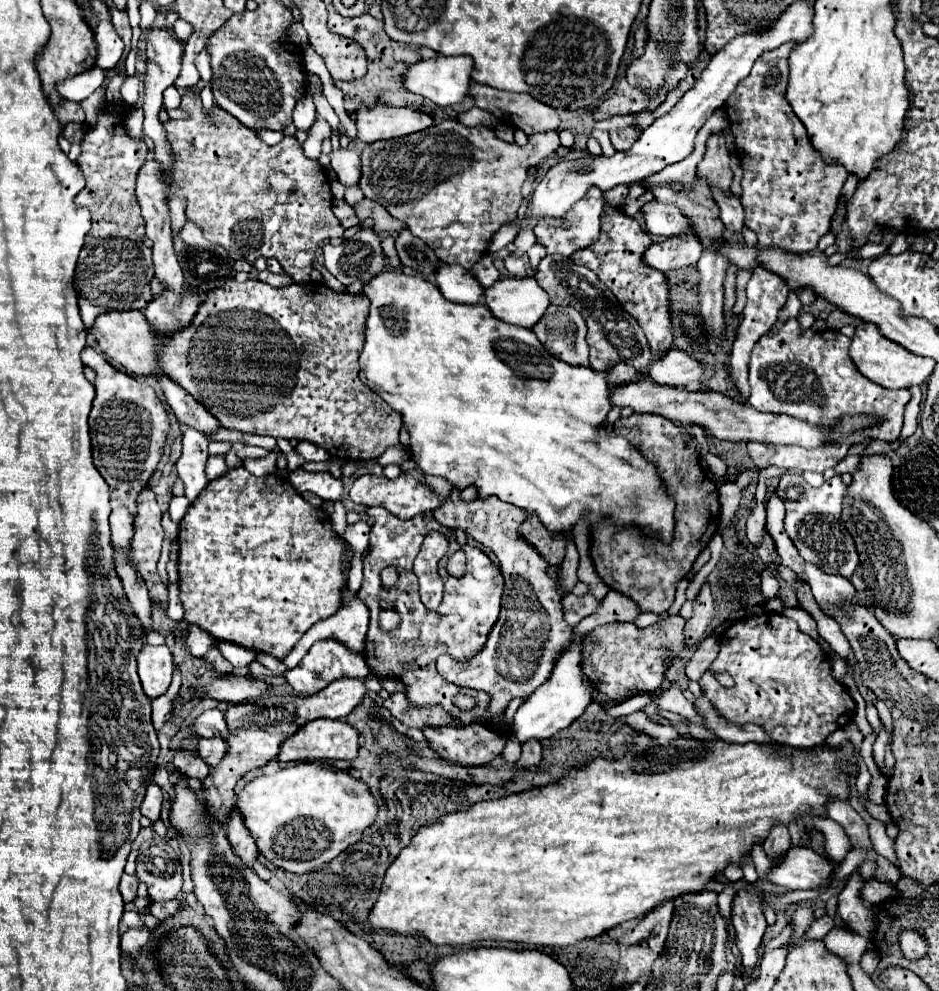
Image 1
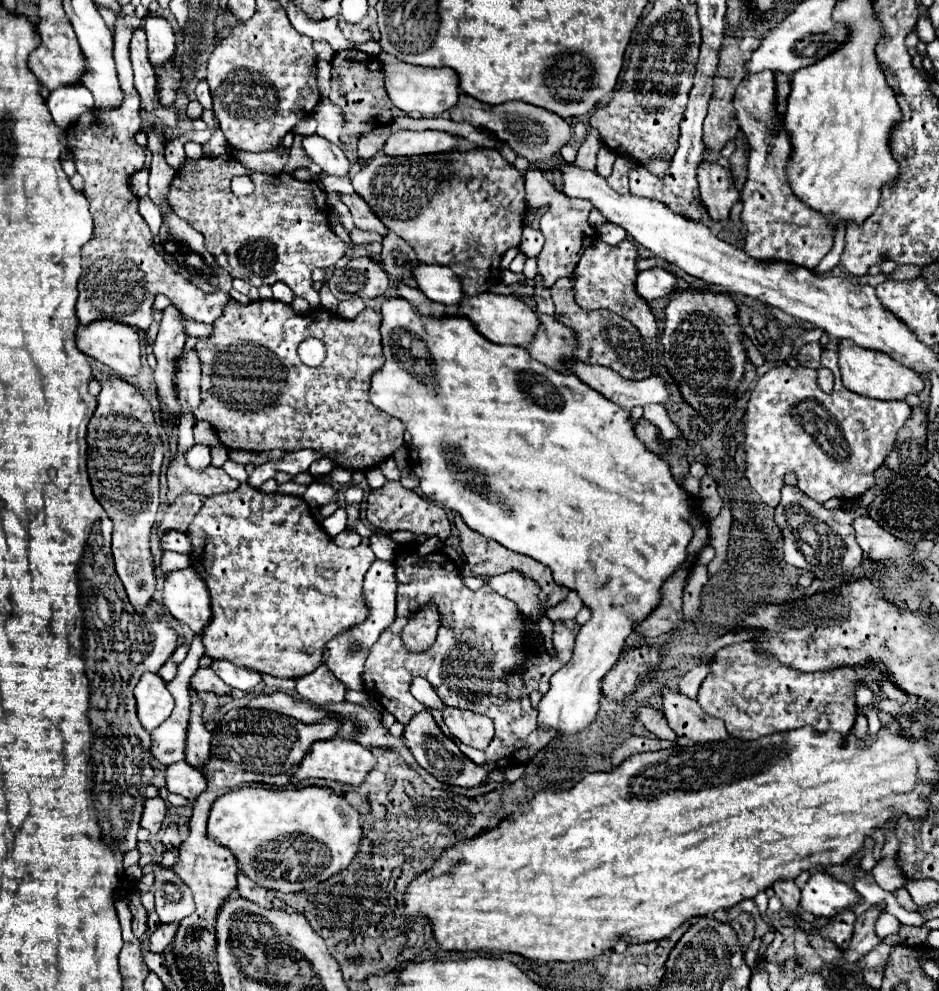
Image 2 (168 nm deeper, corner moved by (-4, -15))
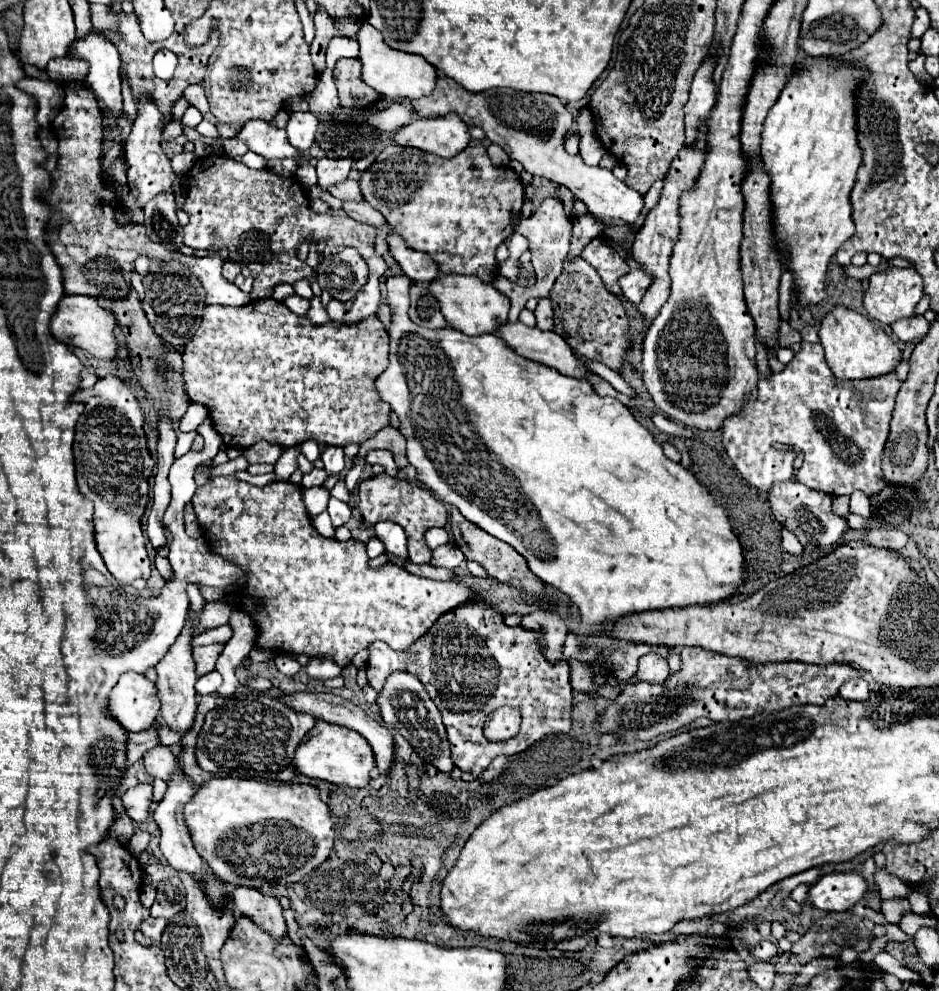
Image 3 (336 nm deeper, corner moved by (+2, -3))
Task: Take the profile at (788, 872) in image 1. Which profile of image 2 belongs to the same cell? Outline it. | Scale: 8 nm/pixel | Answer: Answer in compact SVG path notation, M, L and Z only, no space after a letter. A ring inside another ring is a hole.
M814 872L806 886L802 888L800 906L820 918L834 918L844 910L856 908L860 902L860 894L844 882L838 882L830 874Z

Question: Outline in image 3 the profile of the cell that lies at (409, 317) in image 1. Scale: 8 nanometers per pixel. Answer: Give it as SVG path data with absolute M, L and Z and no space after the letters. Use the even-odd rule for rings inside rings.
M390 276L386 280L386 298L392 312L388 336L390 336L390 364L376 378L378 396L392 406L392 410L400 418L400 432L406 438L406 456L408 462L418 470L416 480L432 490L438 500L444 504L456 506L462 516L490 536L500 538L502 542L516 548L530 564L530 570L548 586L558 588L568 594L570 600L578 608L578 632L584 640L594 640L604 636L606 628L620 620L622 616L630 616L646 610L660 608L682 608L690 604L710 604L728 598L742 584L742 550L736 534L730 528L730 522L722 508L718 508L710 496L710 492L698 482L698 478L682 468L678 462L672 462L664 456L660 444L656 444L654 436L630 414L630 410L616 398L598 396L588 380L574 380L554 372L554 368L542 368L542 364L534 364L524 356L518 356L500 336L466 336L464 332L446 326L438 330L424 328L410 320L408 306L408 276Z

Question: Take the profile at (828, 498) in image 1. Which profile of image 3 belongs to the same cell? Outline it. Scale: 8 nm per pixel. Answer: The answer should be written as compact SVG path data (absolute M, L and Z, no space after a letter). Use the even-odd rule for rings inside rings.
M786 480L786 482L774 484L772 490L768 492L768 500L770 500L772 514L776 516L776 520L786 530L790 530L800 540L800 544L806 550L822 548L822 550L830 552L830 550L834 550L838 546L842 534L850 528L848 522L846 522L846 518L842 518L842 516L838 516L838 514L832 512L832 498L828 494L812 490L812 488L806 488L804 484L800 484L796 480L794 482ZM808 522L814 522L814 524L808 524Z

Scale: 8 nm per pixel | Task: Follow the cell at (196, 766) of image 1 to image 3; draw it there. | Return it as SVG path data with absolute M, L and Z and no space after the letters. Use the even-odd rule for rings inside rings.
M158 746L158 748L152 748L150 752L146 752L144 766L152 778L168 780L180 770L180 760L168 746Z

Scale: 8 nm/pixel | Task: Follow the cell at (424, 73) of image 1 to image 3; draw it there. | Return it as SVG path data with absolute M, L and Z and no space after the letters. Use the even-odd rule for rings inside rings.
M364 22L362 28L358 30L358 42L360 42L360 60L362 60L362 80L382 96L388 96L394 100L398 98L416 100L416 98L430 96L430 92L434 92L438 82L438 70L430 66L424 56L406 54L390 48L382 40L382 34L368 22Z

